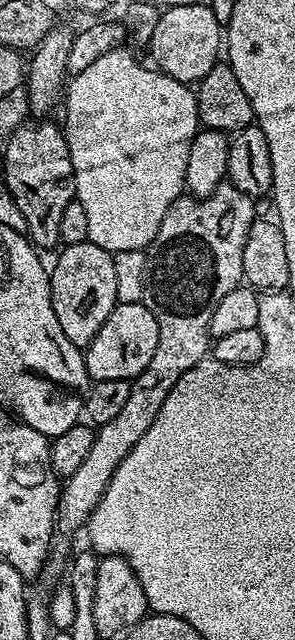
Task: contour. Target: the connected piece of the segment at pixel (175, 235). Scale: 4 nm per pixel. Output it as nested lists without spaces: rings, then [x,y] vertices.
[[[226,180],[220,182],[206,198],[195,198],[192,196],[174,198],[171,208],[167,208],[167,216],[163,216],[163,224],[159,224],[159,232],[155,232],[155,240],[147,248],[147,273],[145,276],[145,297],[143,299],[145,305],[148,306],[159,324],[159,344],[155,348],[155,356],[151,356],[151,364],[147,364],[147,368],[143,372],[139,372],[137,378],[130,381],[131,396],[127,396],[127,404],[119,411],[119,416],[114,416],[112,420],[107,420],[107,424],[96,427],[95,444],[91,444],[91,453],[88,454],[87,460],[83,460],[82,466],[72,476],[64,479],[61,499],[57,505],[56,533],[58,535],[73,534],[80,526],[82,529],[88,523],[89,517],[93,515],[99,500],[103,496],[103,492],[107,492],[107,484],[111,480],[111,476],[115,476],[115,468],[119,468],[119,464],[125,459],[127,452],[131,452],[131,448],[135,448],[135,444],[139,444],[139,440],[143,440],[143,432],[147,432],[147,428],[151,428],[151,424],[155,424],[155,416],[159,416],[159,408],[163,408],[163,400],[167,400],[167,392],[171,392],[171,388],[175,388],[175,384],[179,380],[179,376],[183,376],[183,372],[195,368],[195,364],[206,361],[207,355],[211,350],[211,335],[209,332],[211,316],[215,313],[219,300],[223,300],[223,296],[227,296],[227,292],[231,292],[237,286],[242,285],[243,282],[241,276],[243,272],[243,244],[247,244],[247,232],[251,228],[255,217],[253,206],[255,206],[254,199],[249,198],[243,192],[239,192],[239,188],[235,188],[232,182]]]

